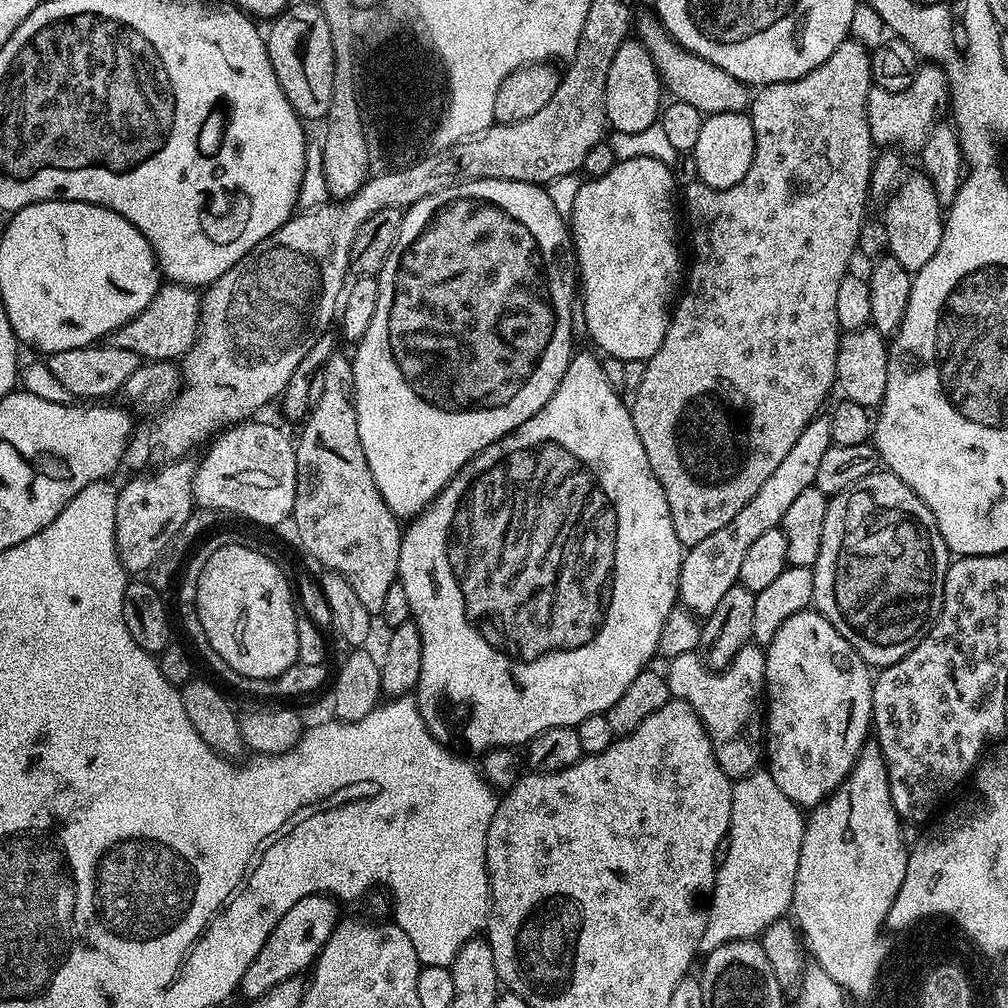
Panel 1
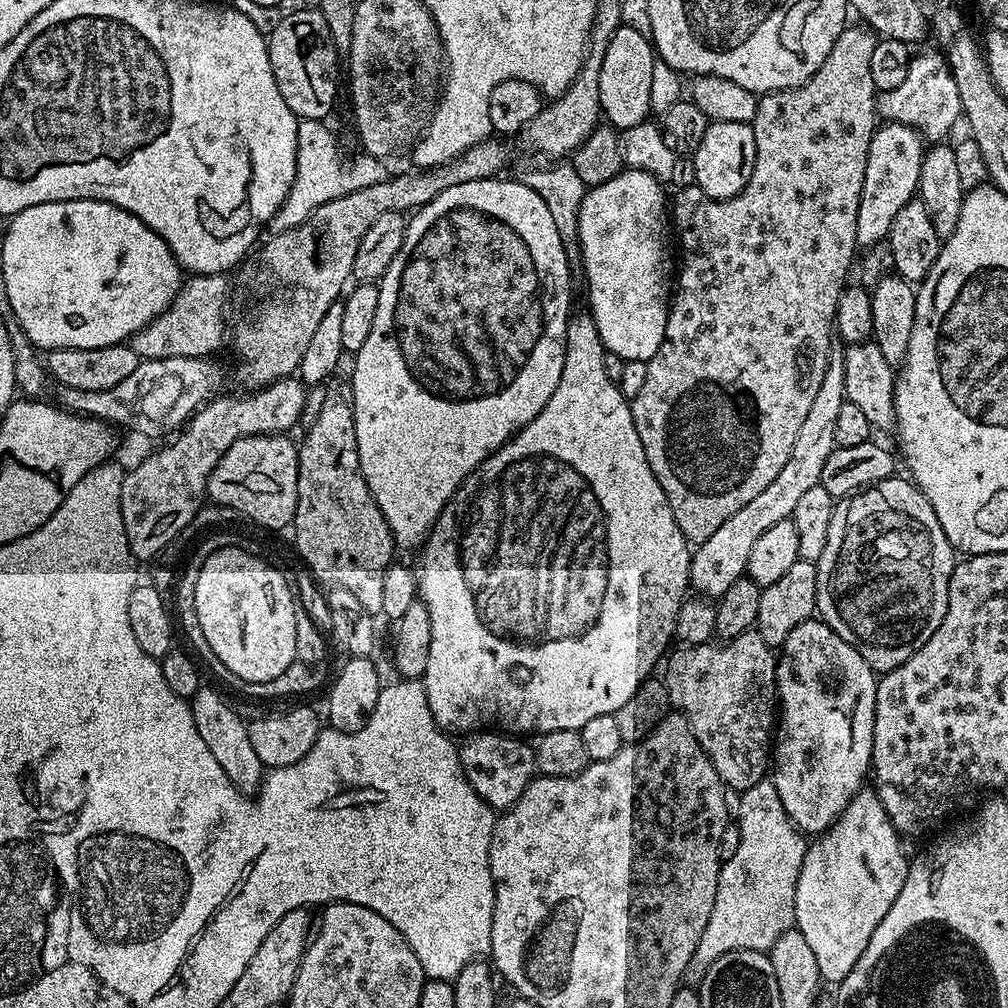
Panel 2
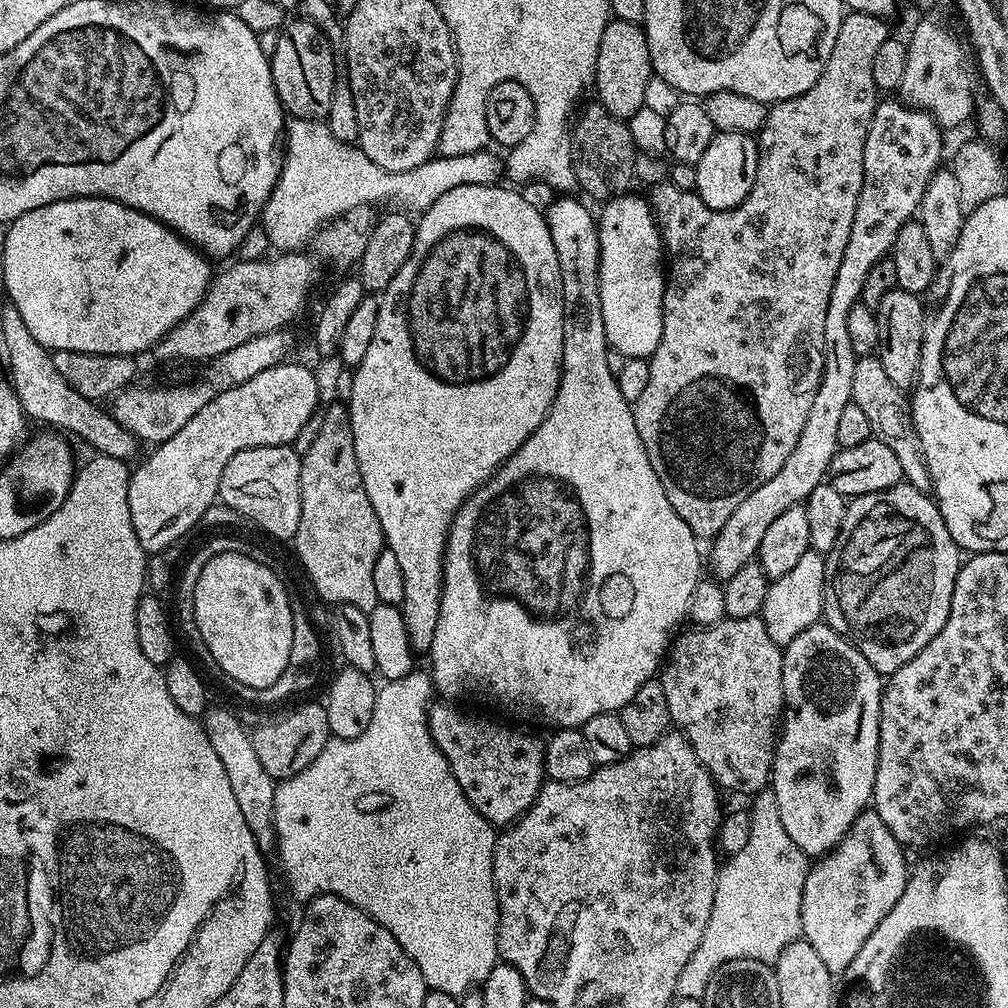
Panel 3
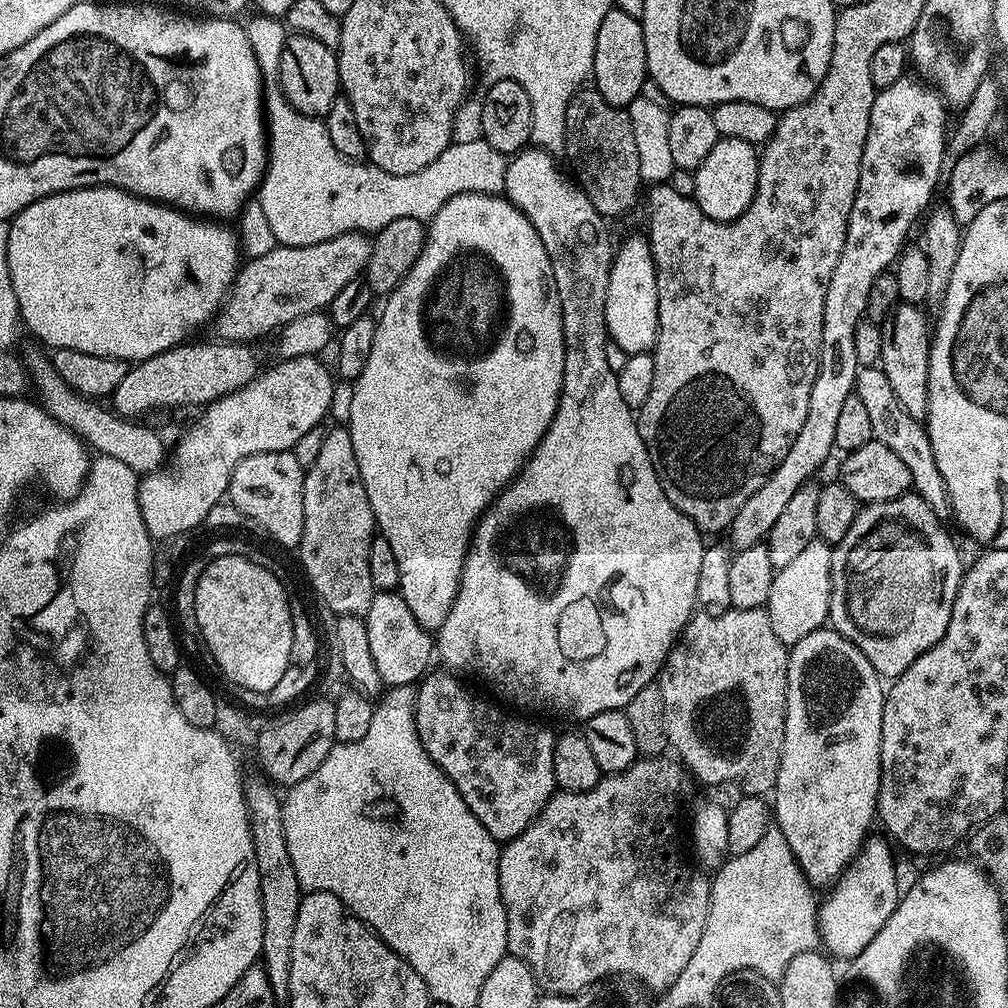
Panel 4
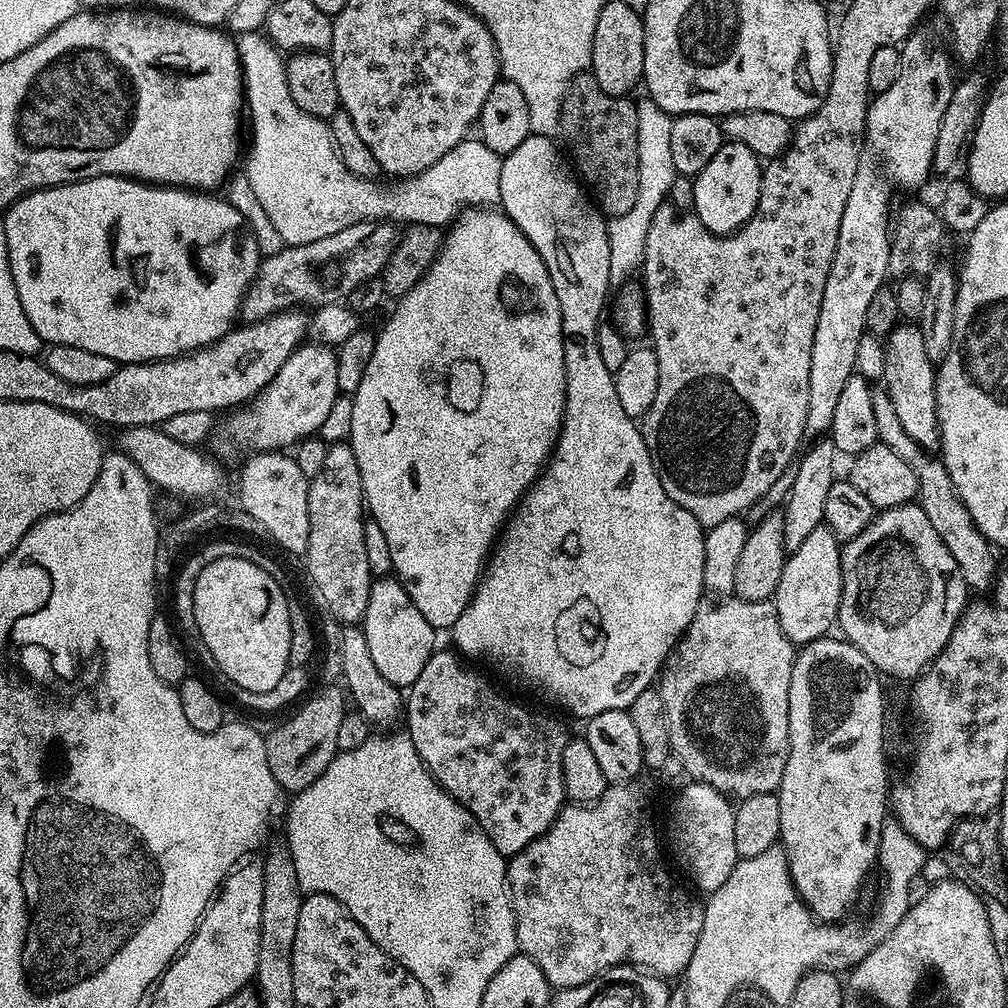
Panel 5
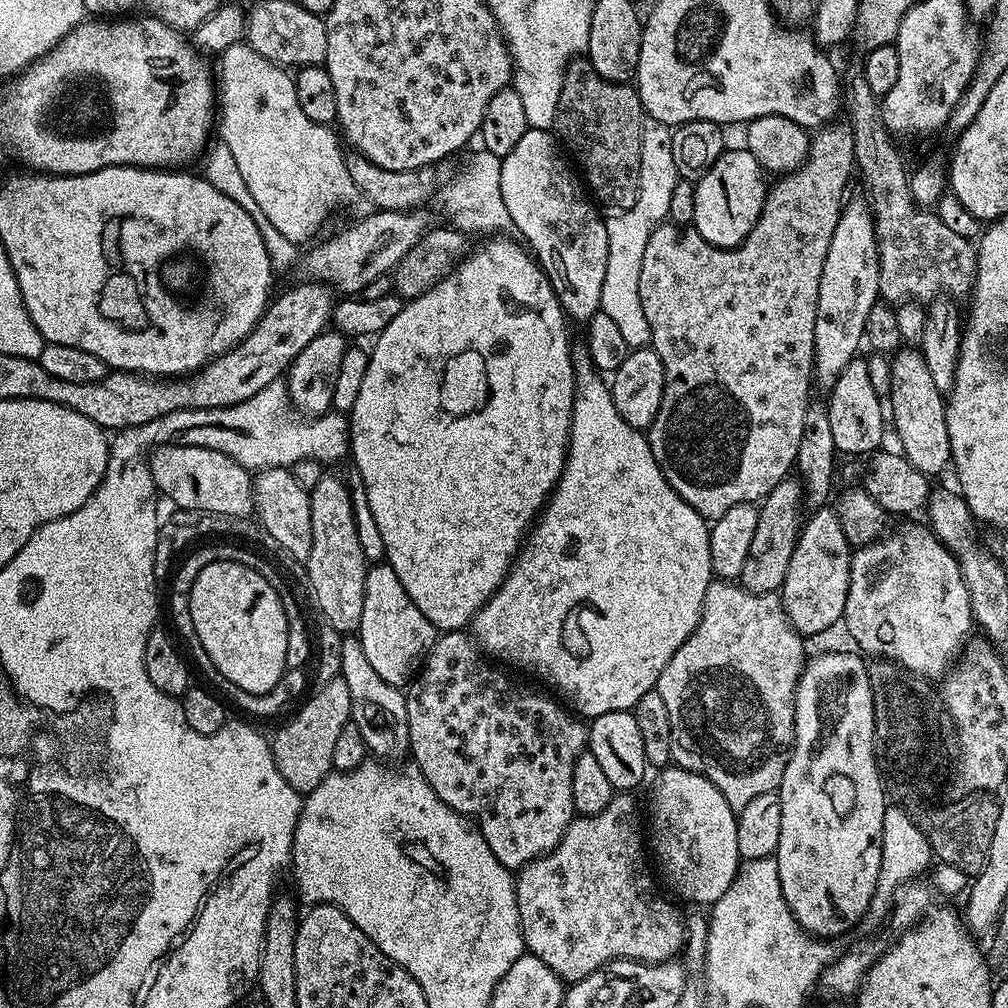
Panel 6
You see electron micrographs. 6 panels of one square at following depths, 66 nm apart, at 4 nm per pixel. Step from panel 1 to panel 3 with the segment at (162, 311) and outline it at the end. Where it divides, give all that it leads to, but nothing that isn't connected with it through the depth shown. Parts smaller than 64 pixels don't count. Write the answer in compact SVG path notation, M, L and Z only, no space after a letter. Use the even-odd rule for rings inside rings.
M284 250L279 254L269 255L261 260L244 261L237 259L236 264L229 266L225 272L217 271L213 275L208 292L194 311L182 322L167 329L156 341L154 355L160 360L200 360L207 362L218 354L226 354L226 350L234 350L242 346L242 342L250 342L250 338L258 338L262 334L270 334L279 328L288 328L291 320L304 308L308 295L316 288L320 280L320 268L300 250Z

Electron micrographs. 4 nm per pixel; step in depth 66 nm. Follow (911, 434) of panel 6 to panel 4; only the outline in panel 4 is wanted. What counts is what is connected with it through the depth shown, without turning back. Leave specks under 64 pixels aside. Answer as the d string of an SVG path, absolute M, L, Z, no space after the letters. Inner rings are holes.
M899 303L896 311L882 324L882 358L879 368L886 374L890 386L894 389L894 395L902 404L902 410L910 414L910 418L923 421L928 414L928 371L930 370L930 346L932 337L930 335L930 320L924 317L925 309L918 304Z

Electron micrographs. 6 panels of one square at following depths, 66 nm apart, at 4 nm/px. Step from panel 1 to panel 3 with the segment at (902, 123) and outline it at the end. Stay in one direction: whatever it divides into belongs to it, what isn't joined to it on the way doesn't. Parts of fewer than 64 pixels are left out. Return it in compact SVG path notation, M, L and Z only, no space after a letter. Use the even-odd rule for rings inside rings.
M920 18L912 37L907 37L906 74L898 89L898 96L905 104L929 112L941 129L960 128L973 119L976 111L976 82L973 57L964 53L960 40L936 18Z

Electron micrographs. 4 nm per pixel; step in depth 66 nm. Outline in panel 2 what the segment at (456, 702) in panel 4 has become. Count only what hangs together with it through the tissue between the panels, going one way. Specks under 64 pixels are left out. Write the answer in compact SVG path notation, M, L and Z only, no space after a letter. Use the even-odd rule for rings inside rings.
M477 730L471 734L465 735L464 741L459 741L458 751L460 754L460 765L470 782L470 786L488 803L488 807L493 810L503 810L514 806L518 798L522 798L522 790L537 775L536 770L536 750L531 743L527 744L524 740L519 740L519 735L505 734L500 730Z

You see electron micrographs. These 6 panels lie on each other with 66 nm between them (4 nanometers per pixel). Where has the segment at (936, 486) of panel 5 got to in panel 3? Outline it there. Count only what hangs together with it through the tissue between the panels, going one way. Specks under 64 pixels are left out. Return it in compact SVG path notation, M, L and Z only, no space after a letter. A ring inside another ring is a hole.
M879 355L862 356L857 359L854 366L852 403L857 404L866 414L873 437L890 446L890 451L898 457L898 462L902 462L902 474L906 483L920 492L931 493L930 470L926 466L918 434L914 430L909 397L905 389L894 386L892 379L886 375L886 369L883 368Z

